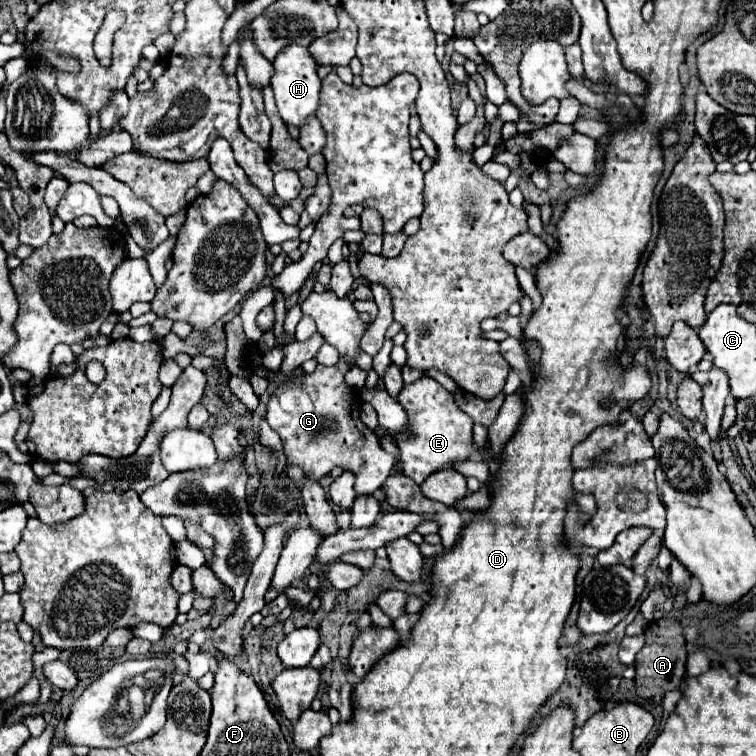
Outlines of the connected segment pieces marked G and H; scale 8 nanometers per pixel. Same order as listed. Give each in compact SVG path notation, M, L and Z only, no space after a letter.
M339 357L339 361L331 367L317 365L317 369L309 375L303 373L287 378L269 397L265 417L285 445L287 463L297 463L309 479L315 481L329 475L331 469L339 465L343 471L355 473L357 495L371 495L381 487L385 475L393 473L395 457L383 451L379 437L361 423L359 395L345 383L345 373L349 369L349 363Z
M287 45L275 57L273 67L275 67L275 73L273 73L271 87L273 87L273 93L275 93L279 115L285 123L293 123L295 127L299 127L319 107L321 79L317 75L317 65L313 61L313 55L303 45Z

